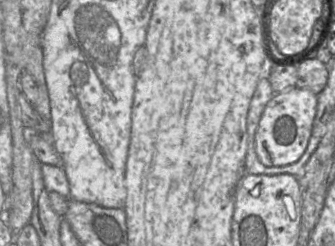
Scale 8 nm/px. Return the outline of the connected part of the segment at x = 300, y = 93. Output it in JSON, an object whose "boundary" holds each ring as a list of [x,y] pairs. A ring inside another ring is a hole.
{"boundary":[[[292,87],[273,95],[263,111],[255,134],[255,151],[263,165],[287,166],[302,157],[312,134],[317,103],[317,95],[309,89]]]}

